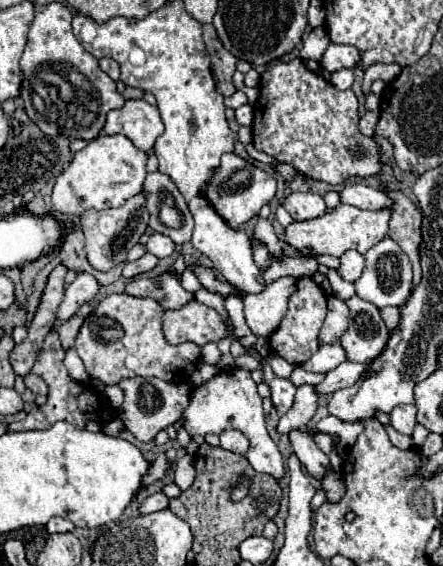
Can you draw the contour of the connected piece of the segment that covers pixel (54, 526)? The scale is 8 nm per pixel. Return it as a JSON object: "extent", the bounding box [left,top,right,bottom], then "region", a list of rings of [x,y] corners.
{"extent":[47,518,75,534],"region":[[[51,518],[47,522],[47,530],[53,534],[53,532],[71,532],[75,526],[73,522],[69,522],[67,518]]]}

